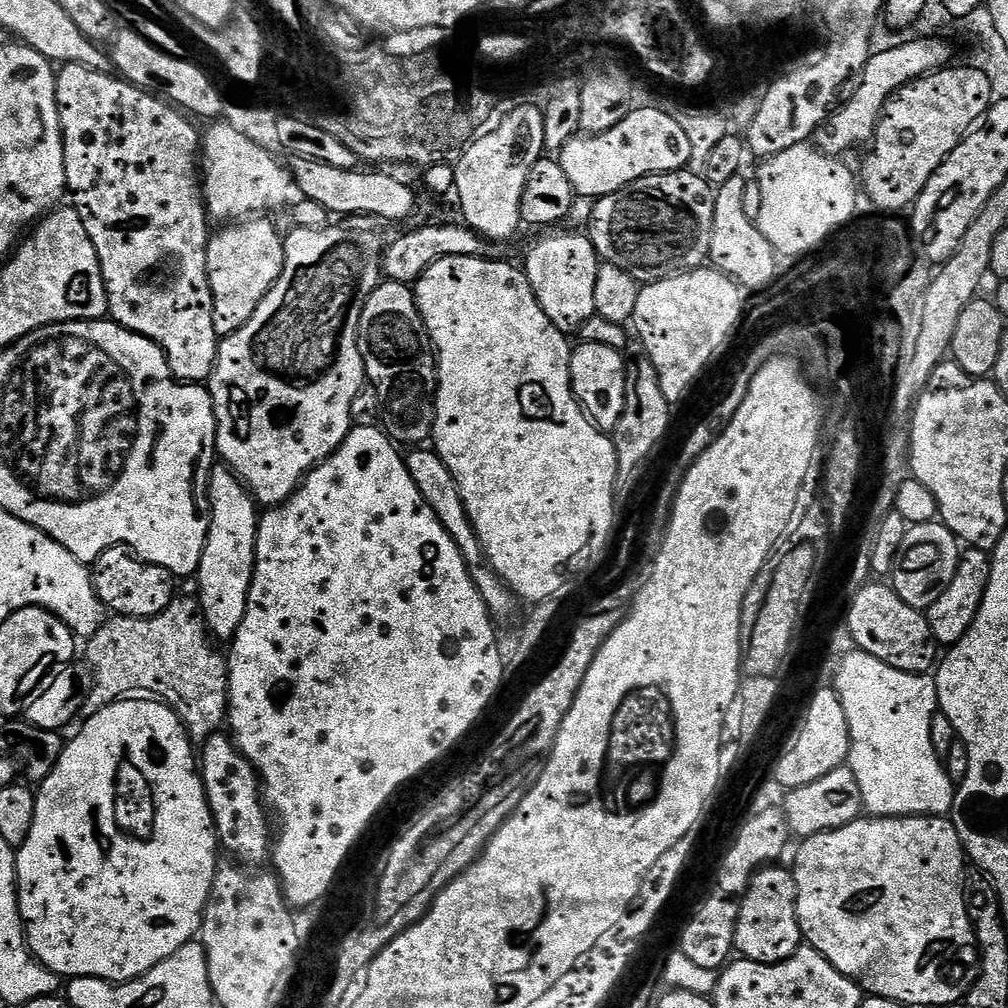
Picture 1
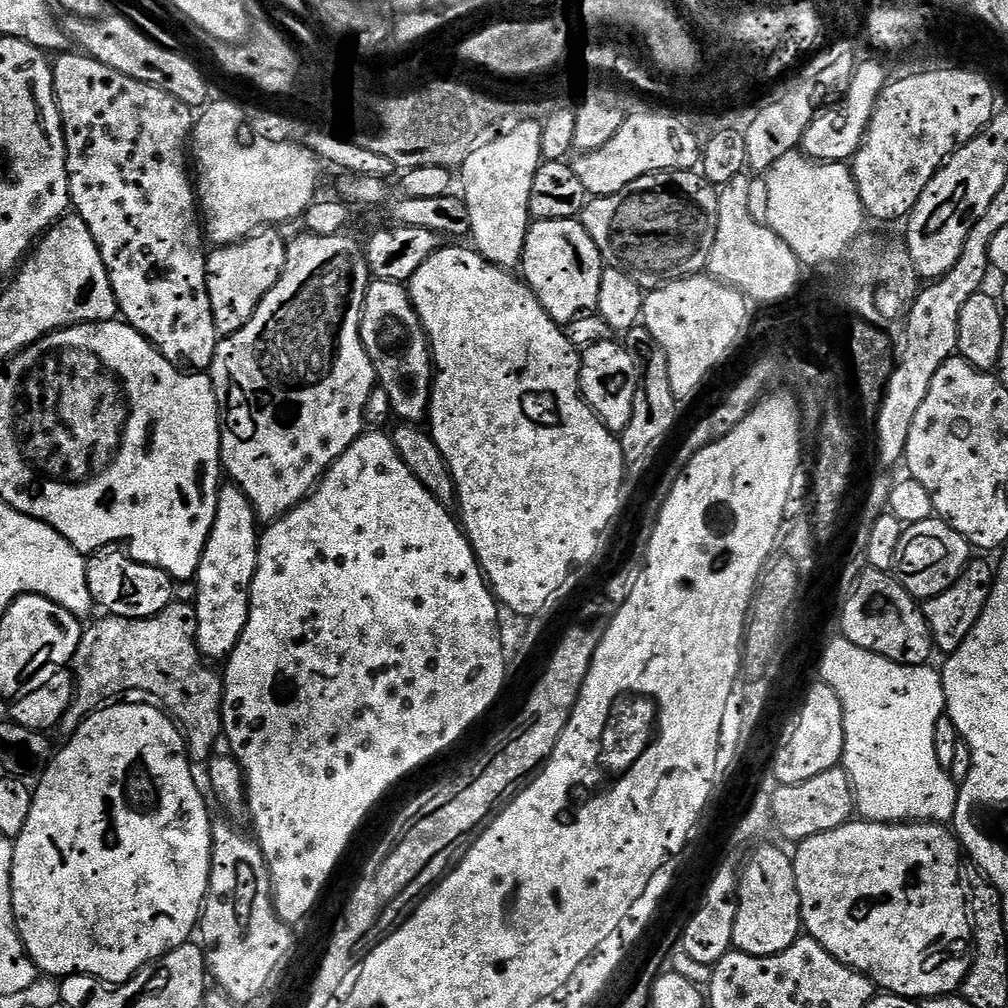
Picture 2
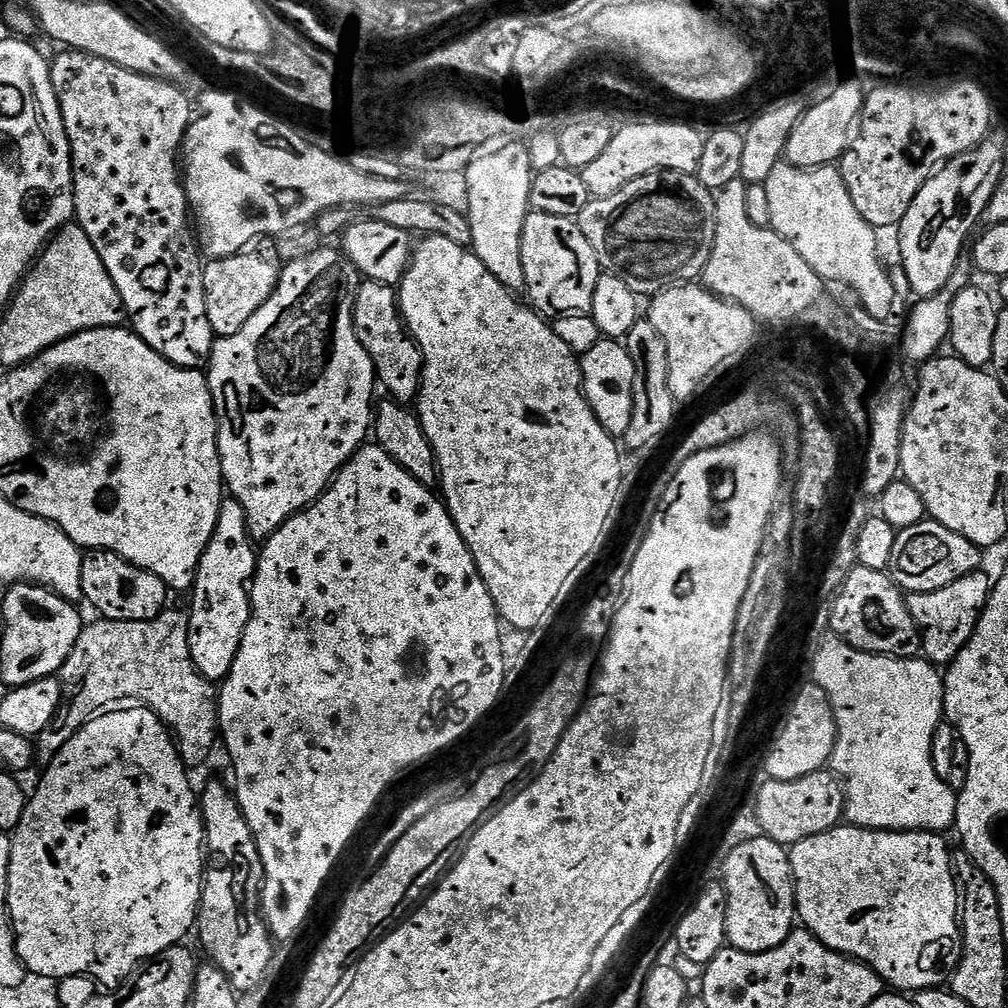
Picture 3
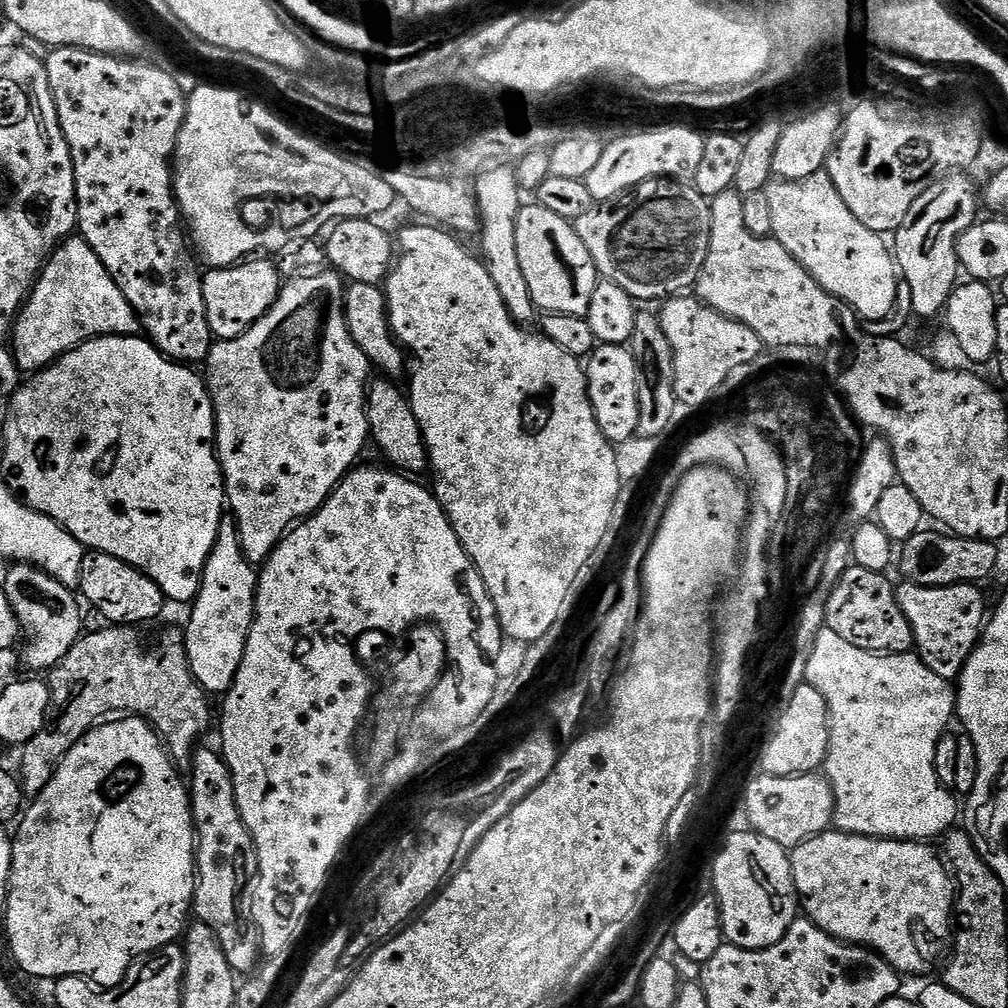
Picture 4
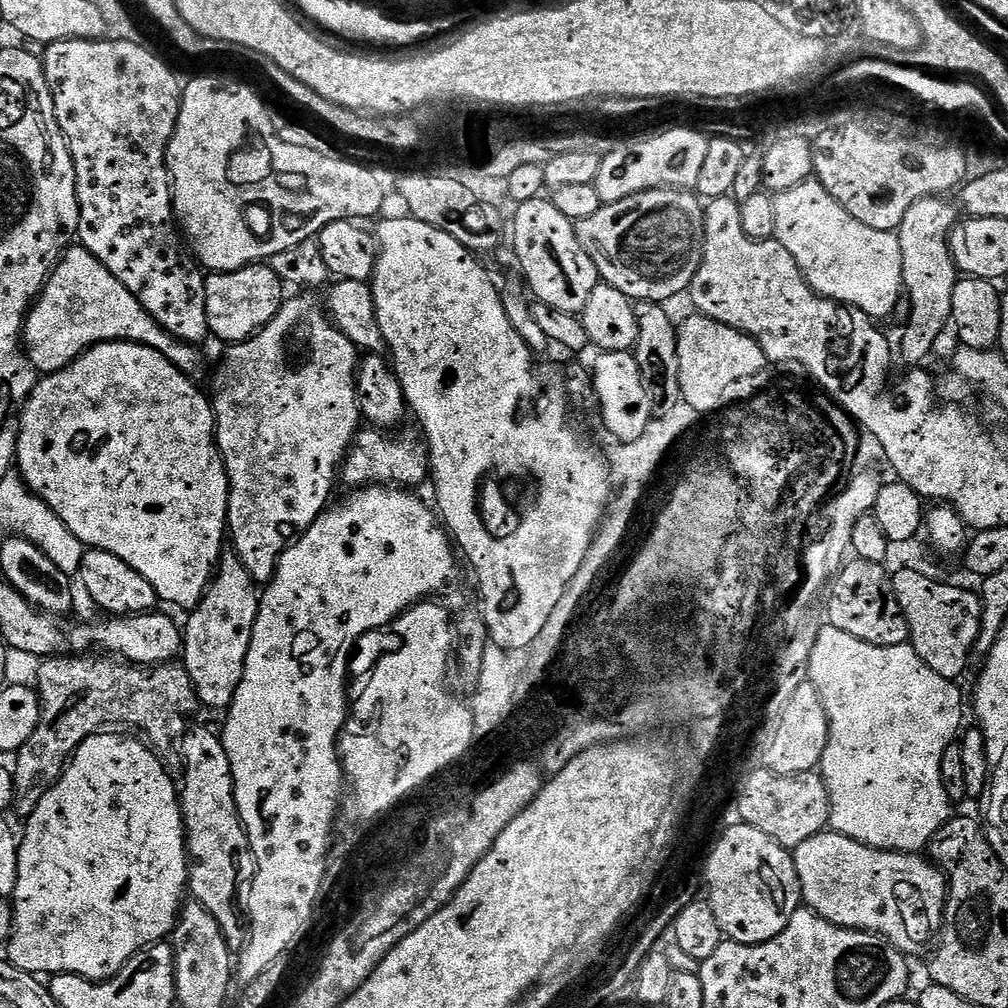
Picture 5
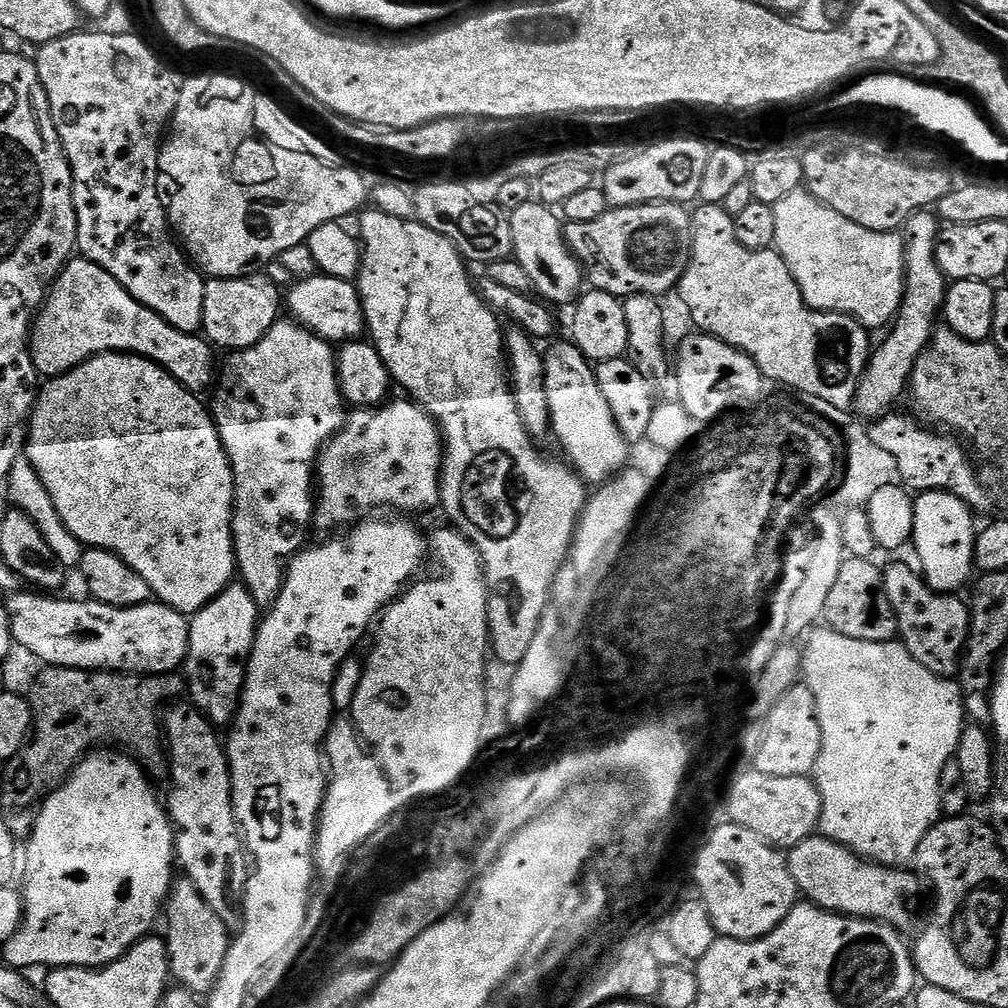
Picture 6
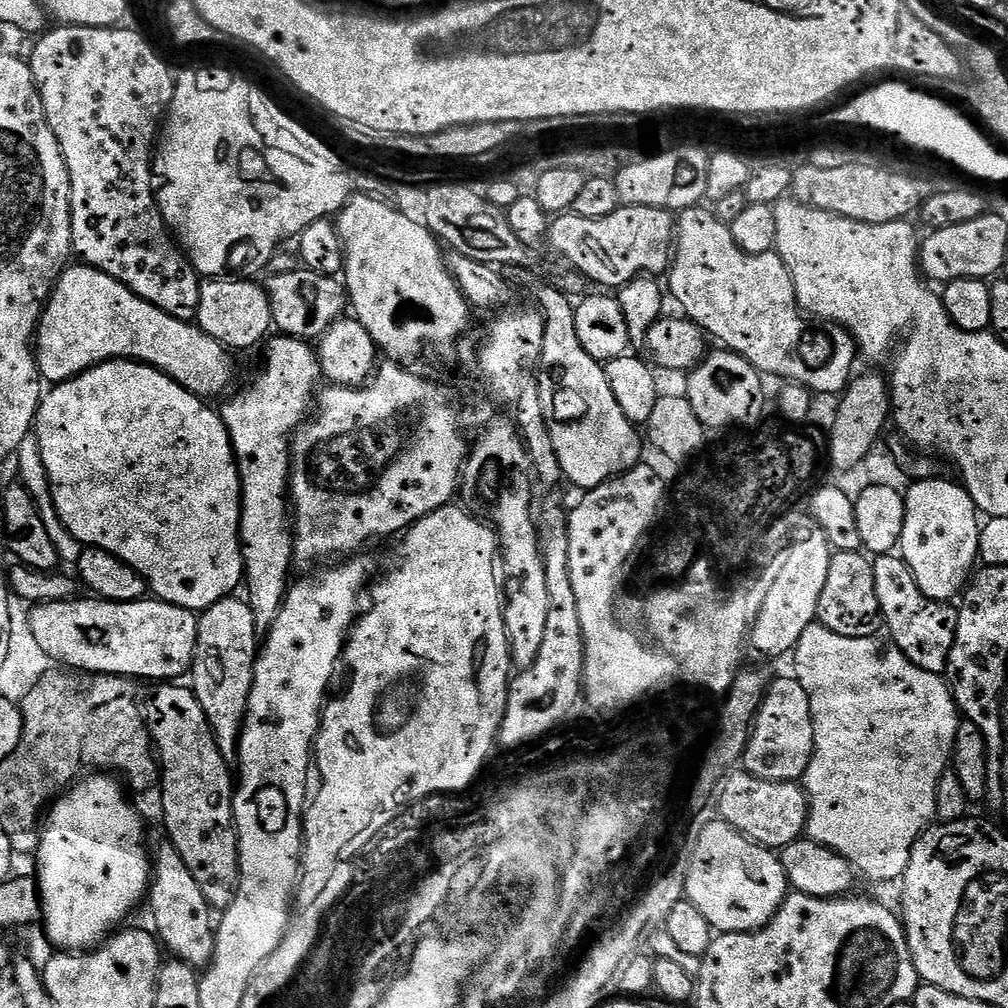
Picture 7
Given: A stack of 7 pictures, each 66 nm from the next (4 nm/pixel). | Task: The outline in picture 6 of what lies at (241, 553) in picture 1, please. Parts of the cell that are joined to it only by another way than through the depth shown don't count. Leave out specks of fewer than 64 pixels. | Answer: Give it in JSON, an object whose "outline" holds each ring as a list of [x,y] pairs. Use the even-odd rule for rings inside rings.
{"outline":[[[233,582],[202,611],[191,617],[188,625],[188,659],[184,661],[182,669],[186,677],[186,692],[192,695],[191,703],[199,708],[213,725],[228,726],[236,719],[236,711],[240,709],[240,696],[244,693],[244,673],[248,670],[247,659],[252,655],[252,644],[256,640],[256,629],[261,616],[261,609],[256,607],[254,598],[243,583]]]}

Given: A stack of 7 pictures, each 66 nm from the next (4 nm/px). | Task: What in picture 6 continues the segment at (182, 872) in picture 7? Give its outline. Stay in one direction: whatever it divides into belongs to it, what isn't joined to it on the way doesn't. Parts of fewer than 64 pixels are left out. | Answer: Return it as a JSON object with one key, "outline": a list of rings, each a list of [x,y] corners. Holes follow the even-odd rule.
{"outline":[[[187,878],[177,879],[168,894],[162,913],[168,919],[168,966],[170,976],[179,987],[197,994],[207,994],[215,988],[222,974],[222,966],[226,962],[226,954],[230,943],[229,925],[218,918],[218,914],[208,905],[206,898],[198,894],[198,890]]]}

